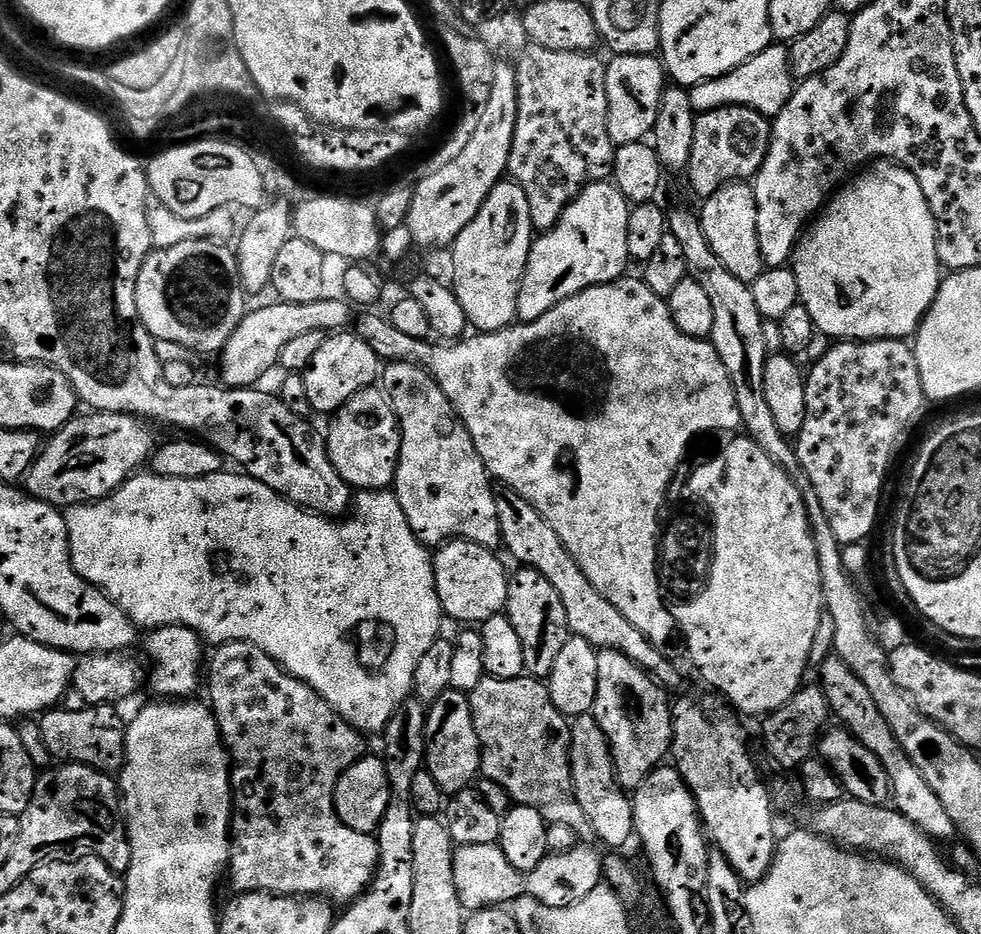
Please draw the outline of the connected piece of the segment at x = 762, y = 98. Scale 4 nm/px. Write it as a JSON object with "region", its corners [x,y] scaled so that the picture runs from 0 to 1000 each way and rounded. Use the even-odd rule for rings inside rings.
{"region":[[[788,45],[781,54],[765,62],[756,71],[744,75],[738,81],[704,91],[701,104],[709,121],[723,120],[751,111],[757,116],[768,116],[777,123],[789,126],[799,117],[809,97],[809,82],[805,75],[803,51],[798,46]]]}

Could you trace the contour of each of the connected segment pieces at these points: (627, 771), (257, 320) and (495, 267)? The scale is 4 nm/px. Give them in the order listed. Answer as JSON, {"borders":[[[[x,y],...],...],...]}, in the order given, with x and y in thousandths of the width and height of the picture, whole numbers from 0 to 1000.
{"borders":[[[[621,694],[610,697],[610,743],[602,766],[607,767],[610,777],[614,777],[614,786],[618,786],[624,814],[628,818],[628,835],[637,846],[654,842],[654,837],[659,837],[659,833],[674,821],[682,808],[685,799],[685,754],[680,743],[670,729],[633,698]]],[[[331,319],[324,323],[307,325],[280,323],[281,325],[273,325],[270,330],[258,329],[249,337],[243,353],[230,366],[227,377],[223,378],[224,396],[228,400],[227,410],[234,415],[256,415],[264,412],[264,407],[277,393],[280,395],[284,391],[287,375],[292,375],[292,370],[300,362],[317,355],[341,358],[354,352],[360,346],[361,330],[354,320],[346,320]]],[[[515,191],[504,199],[504,203],[499,203],[483,238],[479,238],[479,242],[467,251],[459,267],[459,307],[467,323],[471,323],[471,332],[475,332],[478,348],[486,357],[510,355],[522,350],[527,342],[528,315],[543,256],[544,245],[536,203],[532,203],[525,193]]]]}

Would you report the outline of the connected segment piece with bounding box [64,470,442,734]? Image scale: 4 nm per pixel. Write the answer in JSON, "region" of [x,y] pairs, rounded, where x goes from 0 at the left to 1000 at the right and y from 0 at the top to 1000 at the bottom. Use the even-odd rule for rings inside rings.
{"region":[[[229,503],[214,507],[210,512],[187,514],[140,507],[107,535],[96,535],[93,540],[76,540],[65,548],[75,610],[85,621],[91,621],[98,630],[105,632],[142,673],[158,675],[172,672],[174,668],[183,668],[187,672],[201,677],[205,686],[213,691],[216,688],[216,692],[223,692],[235,685],[263,692],[263,696],[271,696],[275,704],[282,707],[290,718],[317,733],[326,745],[336,752],[336,756],[345,766],[353,769],[369,786],[390,785],[404,757],[417,748],[422,717],[426,717],[430,700],[434,700],[434,696],[438,696],[438,692],[442,692],[446,684],[446,666],[451,652],[444,635],[442,600],[437,588],[420,571],[418,559],[414,559],[414,550],[410,550],[410,542],[403,526],[368,526],[362,532],[358,551],[346,557],[324,552],[313,544],[297,540],[293,531],[283,530],[279,525],[275,525],[275,520],[263,516],[255,509],[245,509],[240,510],[235,503]]]}

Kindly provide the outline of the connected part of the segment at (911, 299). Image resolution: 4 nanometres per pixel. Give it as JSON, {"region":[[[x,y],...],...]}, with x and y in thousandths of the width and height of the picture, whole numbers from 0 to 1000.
{"region":[[[908,173],[890,175],[884,182],[878,183],[864,199],[865,201],[860,207],[857,204],[839,224],[838,230],[821,247],[815,260],[811,262],[805,286],[813,298],[815,324],[822,328],[822,332],[826,332],[826,340],[830,340],[833,357],[851,362],[856,366],[865,364],[920,364],[929,361],[934,352],[938,350],[942,337],[948,332],[948,328],[958,309],[960,299],[960,284],[954,267],[954,234],[944,216],[944,208],[940,208],[940,199],[936,199],[936,191],[932,191],[932,186],[928,186],[928,182],[918,180],[917,177]]]}

